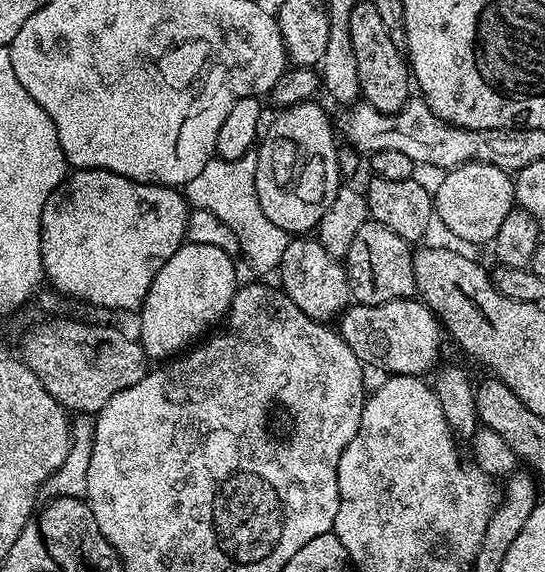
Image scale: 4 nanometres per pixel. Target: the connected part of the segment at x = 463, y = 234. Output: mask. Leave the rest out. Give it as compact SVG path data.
M465 163L459 167L449 168L439 185L438 191L433 192L434 213L437 222L442 222L452 234L466 243L493 244L496 233L500 233L500 225L504 225L504 217L508 217L510 211L515 210L514 180L511 172L500 169L496 165L487 163Z

